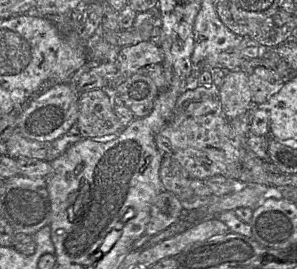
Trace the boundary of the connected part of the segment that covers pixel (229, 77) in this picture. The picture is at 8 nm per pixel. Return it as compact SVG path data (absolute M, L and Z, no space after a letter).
M244 70L230 71L226 74L220 87L220 113L228 120L256 108L252 104L249 87L249 72Z

